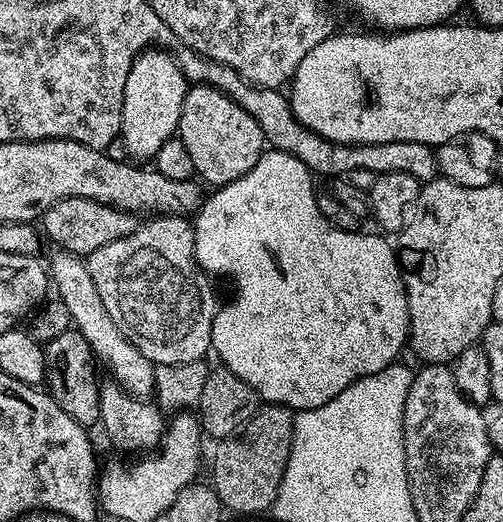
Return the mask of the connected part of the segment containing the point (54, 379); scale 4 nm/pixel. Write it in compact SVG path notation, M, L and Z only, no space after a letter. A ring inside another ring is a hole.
M72 327L66 329L57 339L46 342L43 345L45 355L45 378L46 392L65 411L65 415L72 417L77 423L84 427L91 427L99 421L99 387L100 378L95 378L96 362L93 360L91 345L81 335L79 330ZM92 361L92 362L91 362Z

